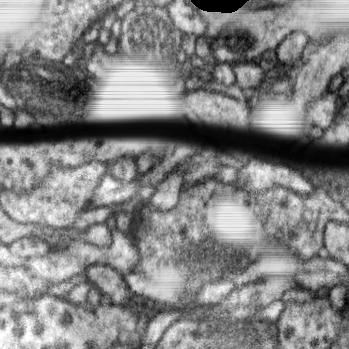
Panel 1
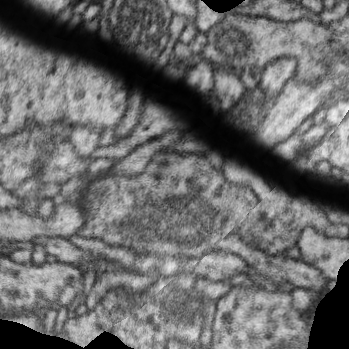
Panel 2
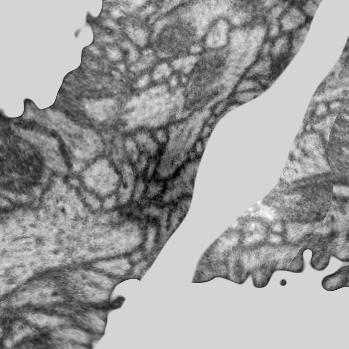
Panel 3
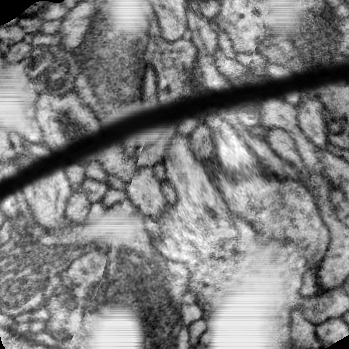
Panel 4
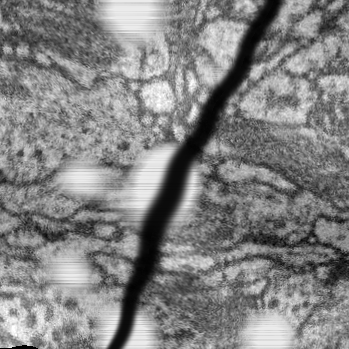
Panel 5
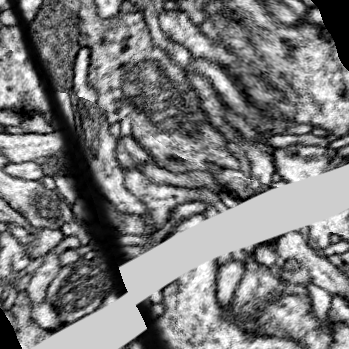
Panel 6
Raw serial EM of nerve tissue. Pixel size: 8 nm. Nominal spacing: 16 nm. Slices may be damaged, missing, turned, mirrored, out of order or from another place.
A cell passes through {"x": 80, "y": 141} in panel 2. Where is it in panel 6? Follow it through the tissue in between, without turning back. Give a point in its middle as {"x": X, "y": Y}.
{"x": 230, "y": 276}

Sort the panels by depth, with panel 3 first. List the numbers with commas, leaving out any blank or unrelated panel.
3, 6, 2, 5, 1, 4

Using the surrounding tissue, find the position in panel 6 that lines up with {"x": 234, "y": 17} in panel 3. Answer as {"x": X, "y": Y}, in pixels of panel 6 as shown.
{"x": 0, "y": 162}

